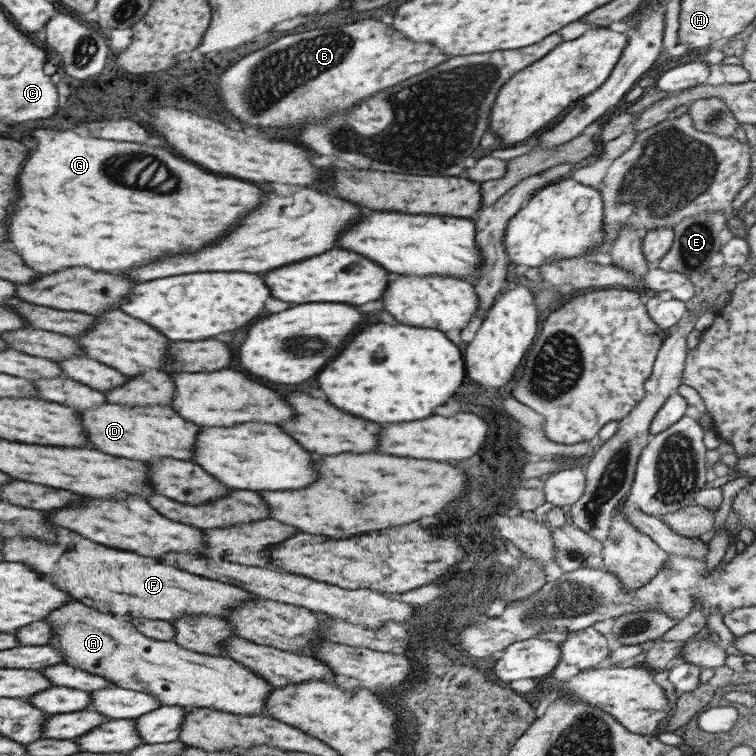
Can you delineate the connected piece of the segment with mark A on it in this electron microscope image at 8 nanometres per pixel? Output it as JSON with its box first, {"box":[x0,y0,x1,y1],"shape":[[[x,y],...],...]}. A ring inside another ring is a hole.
{"box":[43,599,274,716],"shape":[[[75,599],[68,600],[63,606],[52,610],[43,622],[49,624],[53,634],[47,645],[61,653],[63,664],[85,669],[85,672],[110,680],[114,686],[144,692],[163,705],[212,708],[233,715],[257,716],[263,714],[266,698],[274,689],[250,668],[229,657],[193,652],[169,640],[153,640],[137,632],[129,621],[108,612],[99,612],[96,608],[85,606]]]}

